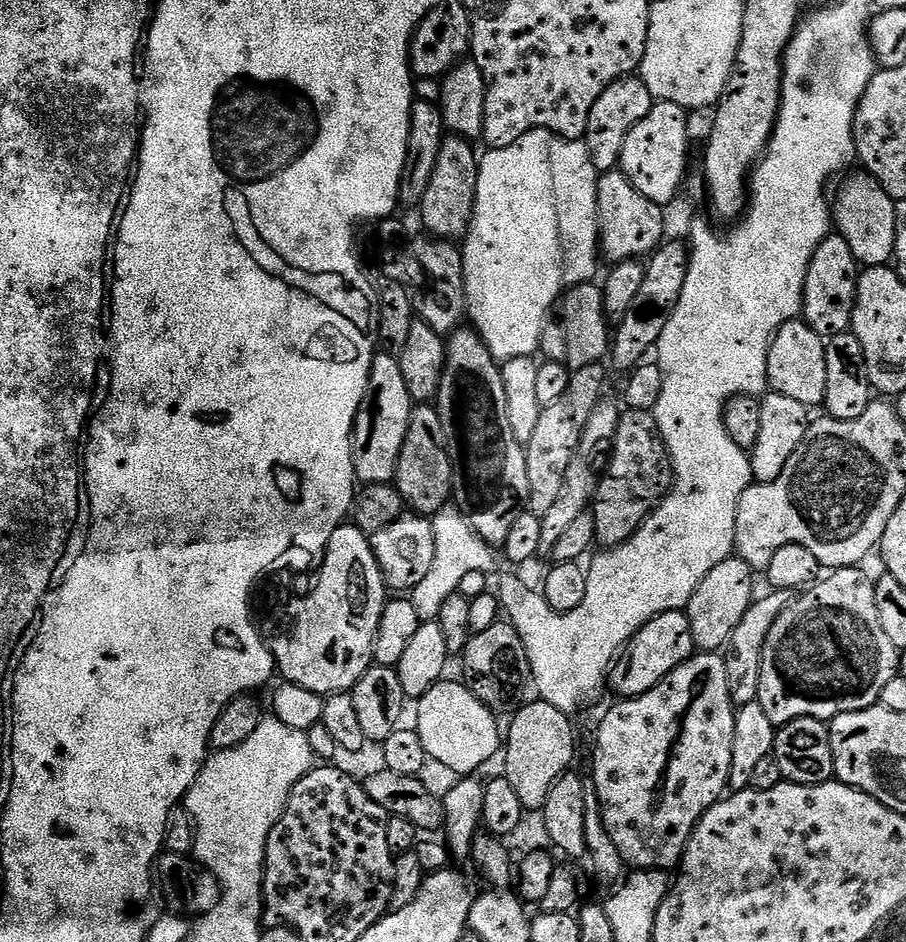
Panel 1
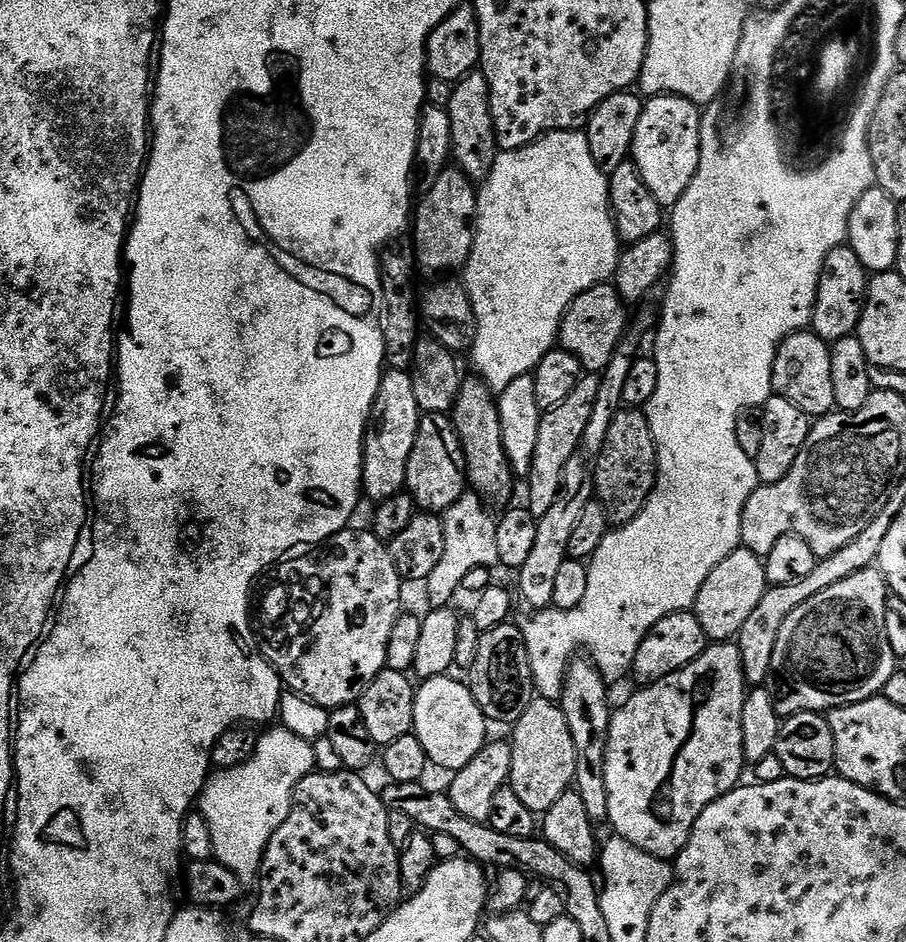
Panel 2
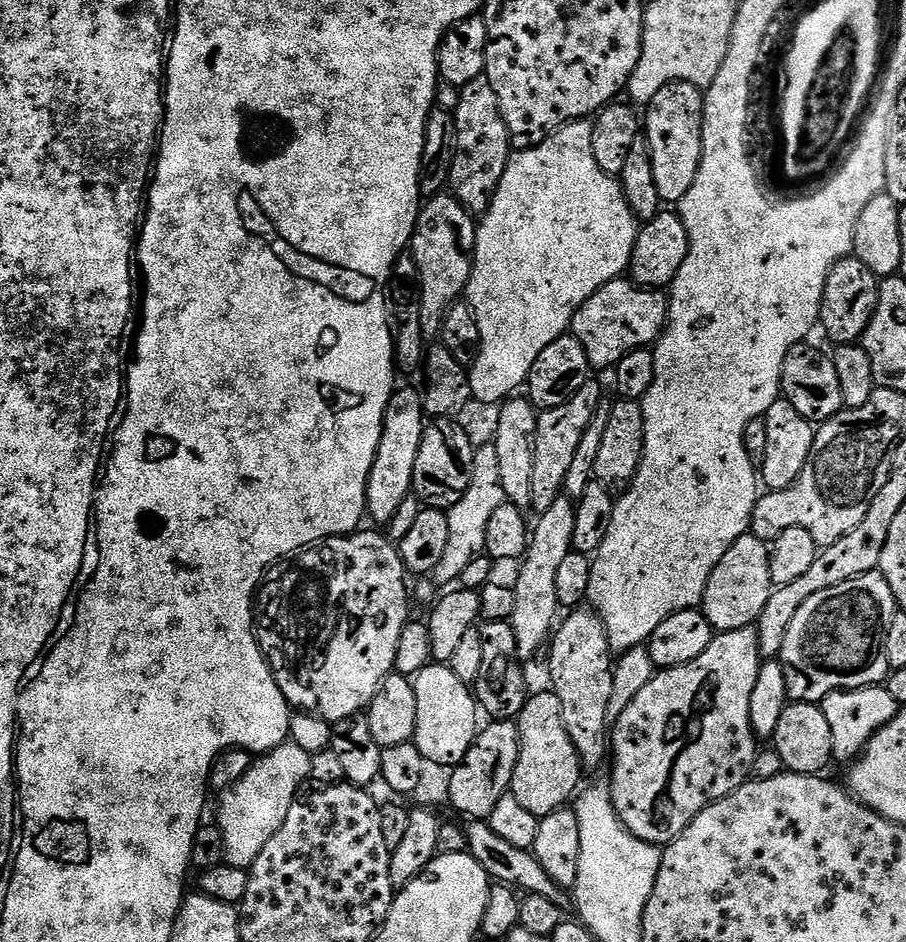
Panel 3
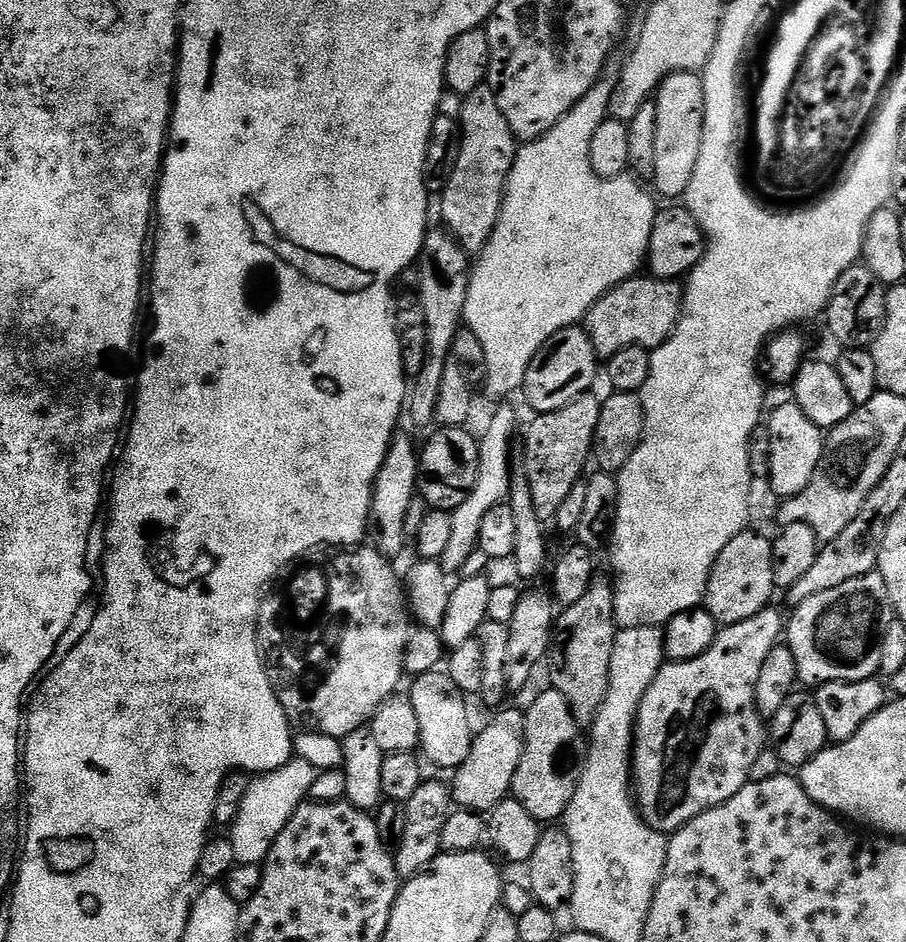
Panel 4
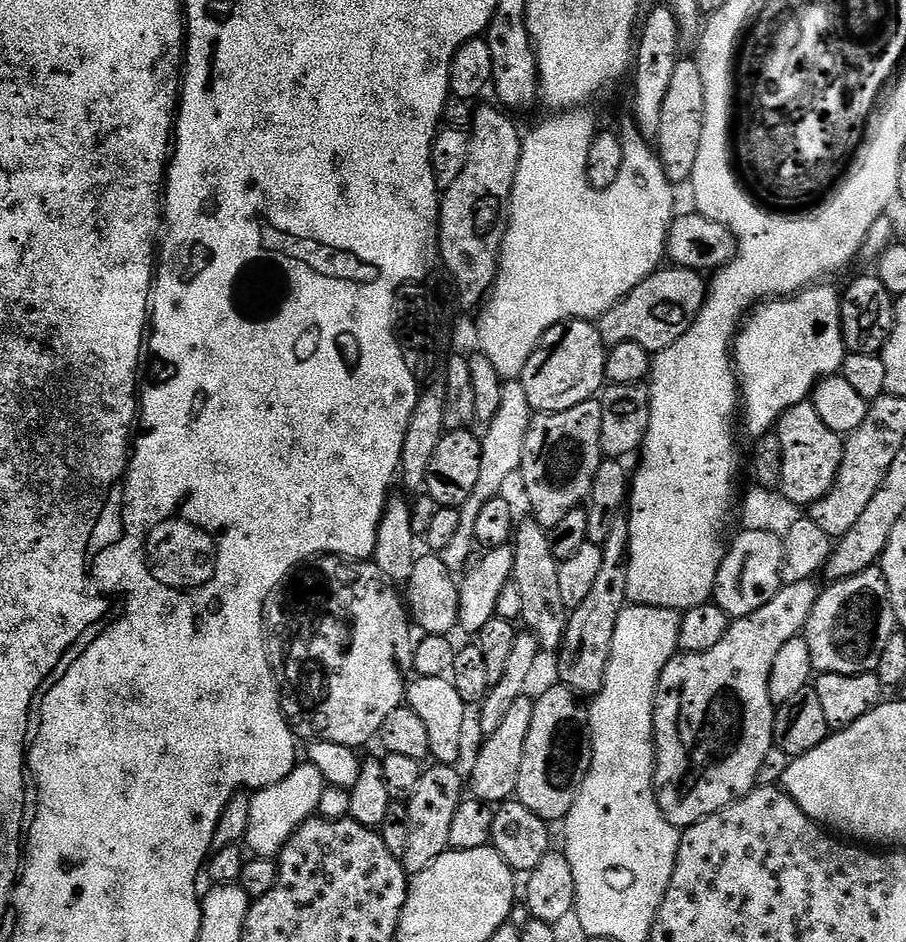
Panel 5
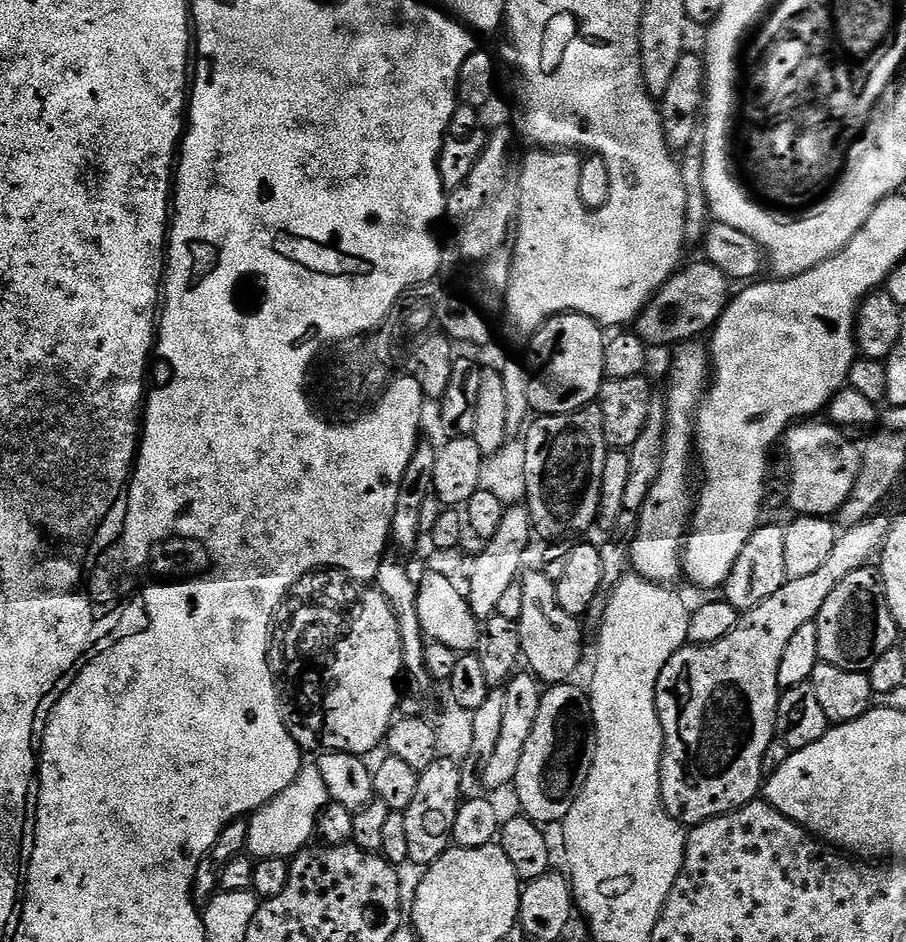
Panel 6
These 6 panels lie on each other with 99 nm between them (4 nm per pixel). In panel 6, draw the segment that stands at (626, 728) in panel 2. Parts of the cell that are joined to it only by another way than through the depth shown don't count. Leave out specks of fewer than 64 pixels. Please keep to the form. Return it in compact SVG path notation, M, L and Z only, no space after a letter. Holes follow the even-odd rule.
M883 514L874 515L853 528L843 529L842 534L837 535L836 545L830 554L830 558L826 558L826 563L815 574L810 574L807 578L789 580L787 584L782 586L782 590L778 590L778 594L774 594L774 598L766 598L766 602L762 602L762 606L743 613L740 623L736 625L736 629L730 634L726 634L726 638L722 638L713 644L685 646L672 655L670 662L666 662L656 687L656 709L660 715L660 725L664 731L664 757L660 767L660 789L662 790L662 798L664 799L666 810L674 819L685 826L695 826L701 824L703 820L709 820L715 816L725 816L728 812L735 812L738 808L745 808L747 804L753 803L761 795L762 785L766 780L766 775L763 772L763 759L766 755L767 747L778 736L776 715L778 714L778 706L782 695L782 689L778 682L778 666L782 663L782 654L786 651L786 645L790 643L790 638L797 630L815 621L816 616L826 602L826 598L830 598L830 594L834 594L834 590L838 590L838 582L846 582L846 578L850 578L850 574L854 574L854 570L869 567L879 557L888 538L889 529L890 520L884 517Z

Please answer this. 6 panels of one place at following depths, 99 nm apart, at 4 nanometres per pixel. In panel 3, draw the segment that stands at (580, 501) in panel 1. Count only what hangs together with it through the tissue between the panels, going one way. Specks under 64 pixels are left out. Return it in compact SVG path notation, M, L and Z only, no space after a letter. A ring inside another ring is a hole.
M561 498L550 506L550 510L539 513L535 517L534 527L530 532L528 550L524 559L519 561L520 573L516 576L514 587L514 614L510 621L514 630L514 638L518 642L518 654L521 661L528 659L549 643L550 637L557 627L558 615L561 611L558 594L554 590L554 581L558 575L561 563L566 554L574 551L572 539L574 538L574 522L576 521L576 506L571 499Z

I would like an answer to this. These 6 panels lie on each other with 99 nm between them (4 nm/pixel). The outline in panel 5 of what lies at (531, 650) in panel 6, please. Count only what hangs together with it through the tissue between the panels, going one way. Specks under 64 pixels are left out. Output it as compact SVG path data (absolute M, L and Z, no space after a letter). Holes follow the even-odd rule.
M525 518L514 528L514 543L511 545L514 554L511 583L518 586L522 597L522 614L520 620L527 631L536 637L545 653L555 653L564 638L568 625L570 610L562 606L562 594L558 587L558 561L552 553L552 537L549 529L544 528L537 520Z

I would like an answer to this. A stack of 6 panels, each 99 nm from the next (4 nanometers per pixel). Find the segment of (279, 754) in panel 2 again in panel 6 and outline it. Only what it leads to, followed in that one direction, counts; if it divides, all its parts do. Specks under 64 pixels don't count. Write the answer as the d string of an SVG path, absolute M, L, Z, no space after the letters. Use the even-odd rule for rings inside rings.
M305 763L300 770L300 776L293 784L286 786L282 794L278 794L266 806L262 806L258 811L253 812L248 820L248 846L247 855L256 860L266 858L291 858L302 849L309 847L316 836L316 823L320 817L320 812L329 804L326 782L322 780L322 774L315 763Z

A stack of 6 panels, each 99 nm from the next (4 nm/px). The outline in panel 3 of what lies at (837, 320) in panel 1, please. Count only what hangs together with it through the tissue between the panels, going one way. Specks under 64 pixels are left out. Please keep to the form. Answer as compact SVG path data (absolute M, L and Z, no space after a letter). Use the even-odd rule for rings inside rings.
M854 254L843 256L830 270L826 278L826 290L822 294L819 327L833 340L833 345L857 343L870 326L870 318L878 306L880 280L872 273L870 266Z

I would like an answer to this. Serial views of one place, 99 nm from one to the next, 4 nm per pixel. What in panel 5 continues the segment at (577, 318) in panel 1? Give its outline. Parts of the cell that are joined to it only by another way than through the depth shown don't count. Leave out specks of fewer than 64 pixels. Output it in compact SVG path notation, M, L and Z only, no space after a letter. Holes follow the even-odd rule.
M661 266L650 274L650 278L634 286L625 300L620 300L600 317L600 337L608 348L622 342L638 342L638 346L650 354L661 352L666 350L666 346L674 346L674 342L690 330L707 299L708 284L701 273L689 268Z

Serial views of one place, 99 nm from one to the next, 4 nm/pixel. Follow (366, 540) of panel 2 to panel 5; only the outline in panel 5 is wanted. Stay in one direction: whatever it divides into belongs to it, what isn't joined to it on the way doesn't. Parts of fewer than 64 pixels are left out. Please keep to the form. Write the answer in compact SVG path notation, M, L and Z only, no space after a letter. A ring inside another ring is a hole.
M343 558L338 562L338 566L334 566L332 572L339 584L344 584L344 600L348 600L348 604L352 604L352 612L356 612L356 648L352 648L352 656L348 656L348 664L344 668L344 676L340 676L336 680L332 680L332 700L328 700L327 706L324 707L324 724L320 724L320 729L326 734L326 740L330 742L338 742L342 746L350 746L357 750L363 749L363 744L368 744L379 737L382 730L382 722L386 722L386 717L389 714L394 714L394 710L398 710L406 700L406 679L404 680L404 672L400 669L400 664L404 666L411 665L412 649L414 647L413 625L410 623L410 613L406 607L405 601L395 592L393 585L385 580L384 575L378 570L375 562L367 560L345 560Z

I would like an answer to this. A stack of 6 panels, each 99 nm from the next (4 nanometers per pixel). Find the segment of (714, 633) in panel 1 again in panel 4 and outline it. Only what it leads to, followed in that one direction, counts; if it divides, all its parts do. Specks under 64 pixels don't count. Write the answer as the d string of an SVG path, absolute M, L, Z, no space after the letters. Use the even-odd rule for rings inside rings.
M745 530L736 535L726 550L718 554L710 570L702 607L715 618L717 625L746 622L746 618L754 618L754 614L773 603L772 592L775 593L777 587L774 582L772 540L752 531Z

